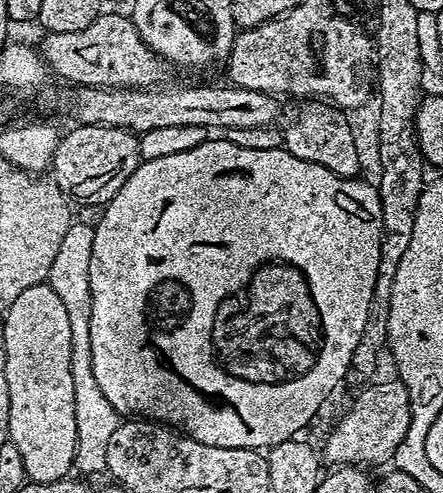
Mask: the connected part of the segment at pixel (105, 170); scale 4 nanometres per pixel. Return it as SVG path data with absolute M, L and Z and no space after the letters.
M76 124L74 128L60 136L49 166L50 176L72 202L106 206L140 163L138 136L121 127Z

